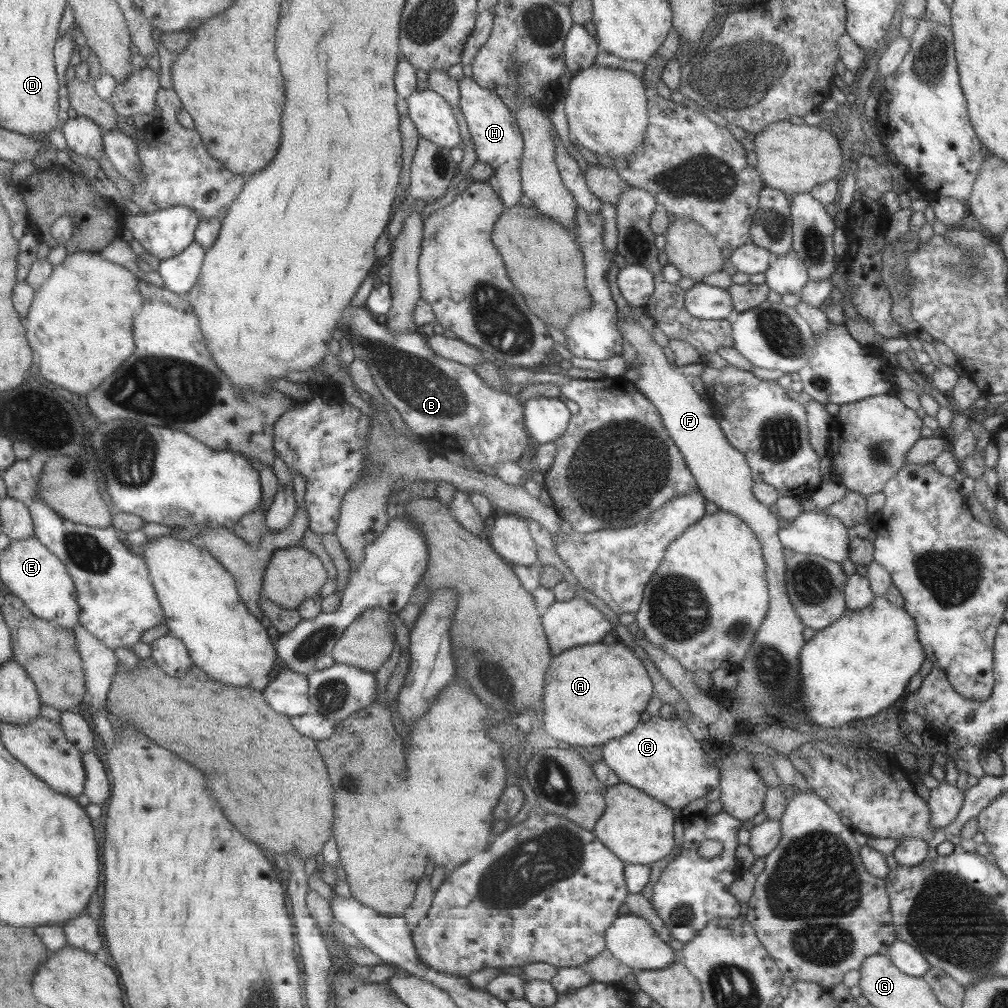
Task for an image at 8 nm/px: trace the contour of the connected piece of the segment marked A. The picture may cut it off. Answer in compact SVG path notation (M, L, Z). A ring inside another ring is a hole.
M609 639L595 644L569 648L555 656L545 672L543 686L543 730L553 738L570 746L605 745L611 738L621 738L633 730L651 696L651 680L632 650L622 642Z

